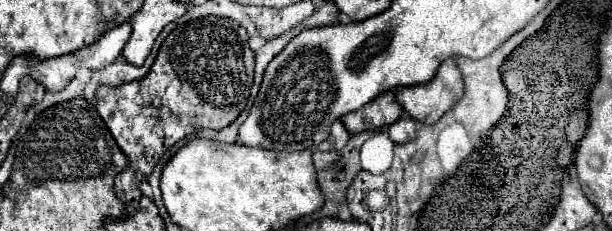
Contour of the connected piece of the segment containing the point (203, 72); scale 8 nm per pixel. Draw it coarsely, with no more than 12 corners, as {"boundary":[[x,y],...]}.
{"boundary":[[227,17],[181,23],[143,79],[99,85],[129,159],[115,195],[167,147],[223,129],[249,99],[255,55]]}

